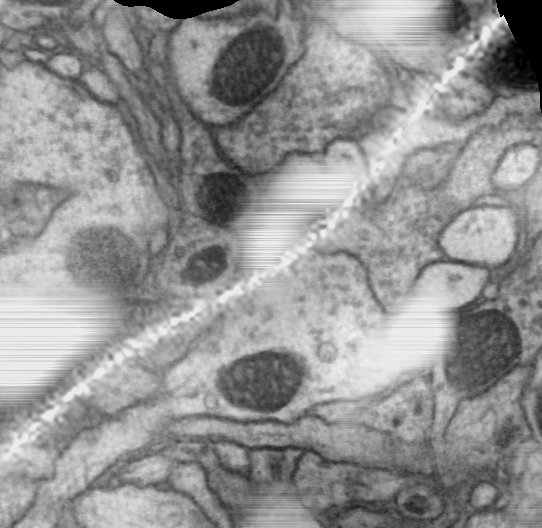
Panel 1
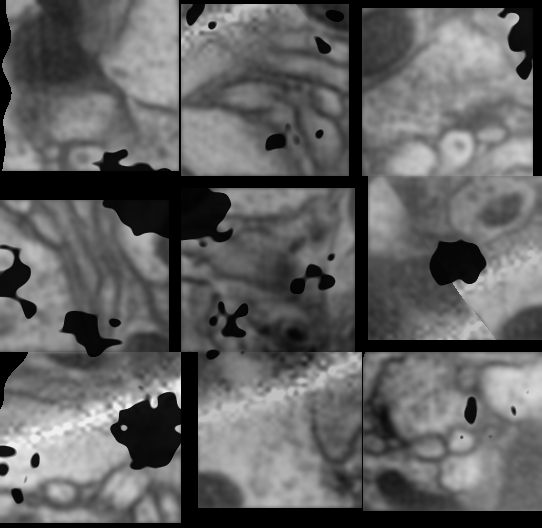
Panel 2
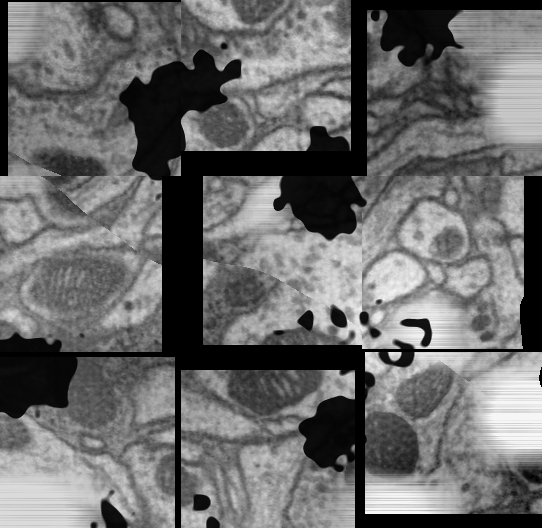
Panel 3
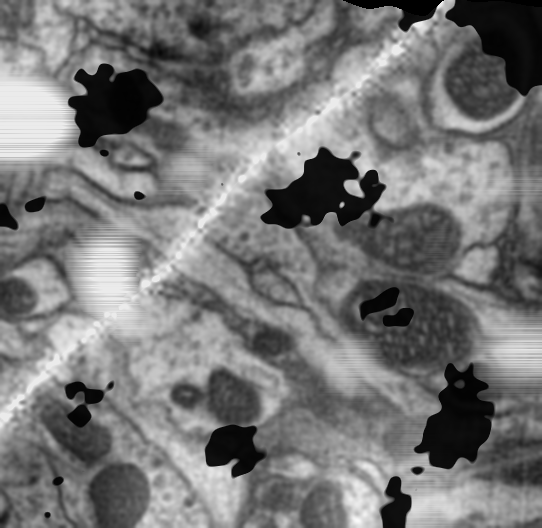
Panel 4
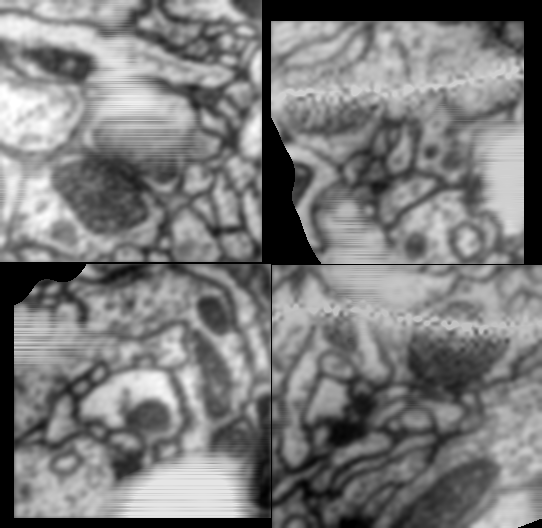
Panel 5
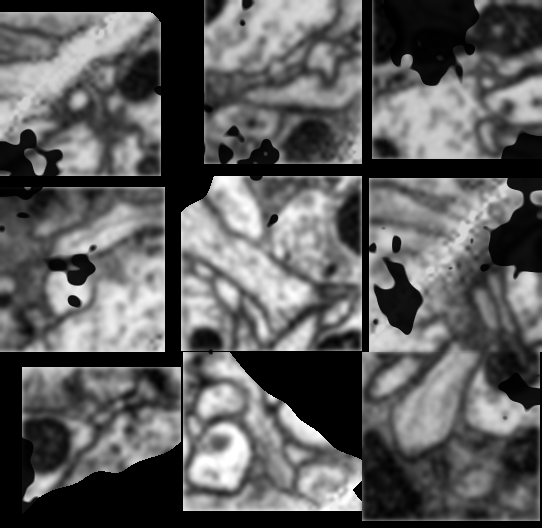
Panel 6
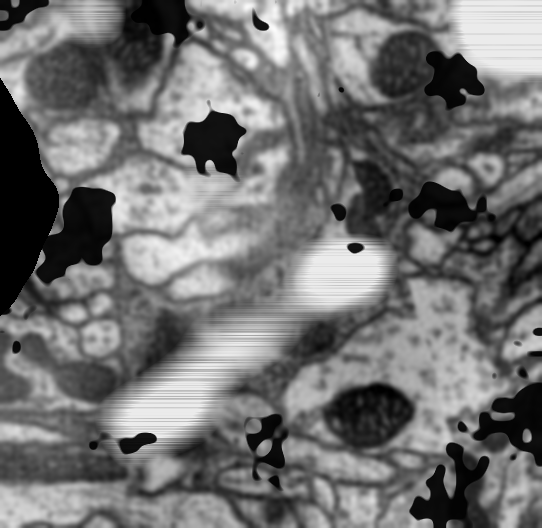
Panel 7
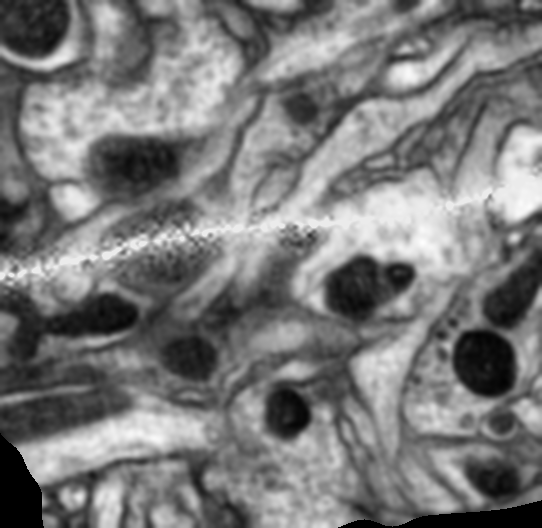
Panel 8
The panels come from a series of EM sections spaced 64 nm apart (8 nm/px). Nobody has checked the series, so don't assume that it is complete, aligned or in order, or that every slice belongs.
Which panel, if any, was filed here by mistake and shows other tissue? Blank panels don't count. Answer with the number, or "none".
5

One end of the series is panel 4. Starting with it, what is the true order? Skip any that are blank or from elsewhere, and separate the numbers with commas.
4, 8, 3, 6, 7, 2, 1

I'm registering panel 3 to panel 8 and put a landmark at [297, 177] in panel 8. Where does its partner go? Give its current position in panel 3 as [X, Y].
[236, 207]

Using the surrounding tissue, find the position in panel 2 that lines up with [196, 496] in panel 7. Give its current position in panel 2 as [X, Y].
[205, 110]

